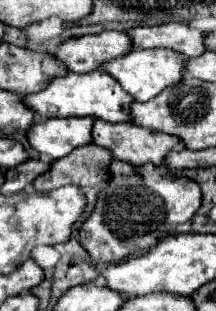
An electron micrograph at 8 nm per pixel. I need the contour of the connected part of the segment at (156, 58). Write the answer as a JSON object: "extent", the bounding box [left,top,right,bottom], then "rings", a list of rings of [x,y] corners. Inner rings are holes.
{"extent":[104,48,188,102],"rings":[[[136,48],[130,54],[126,54],[124,58],[116,58],[114,62],[108,62],[108,66],[104,66],[104,70],[108,74],[112,74],[122,84],[122,88],[128,94],[132,94],[138,102],[148,102],[148,100],[156,98],[162,90],[182,82],[186,64],[188,64],[188,56],[184,56],[176,50],[170,50],[170,48],[160,48],[160,50]]]}

